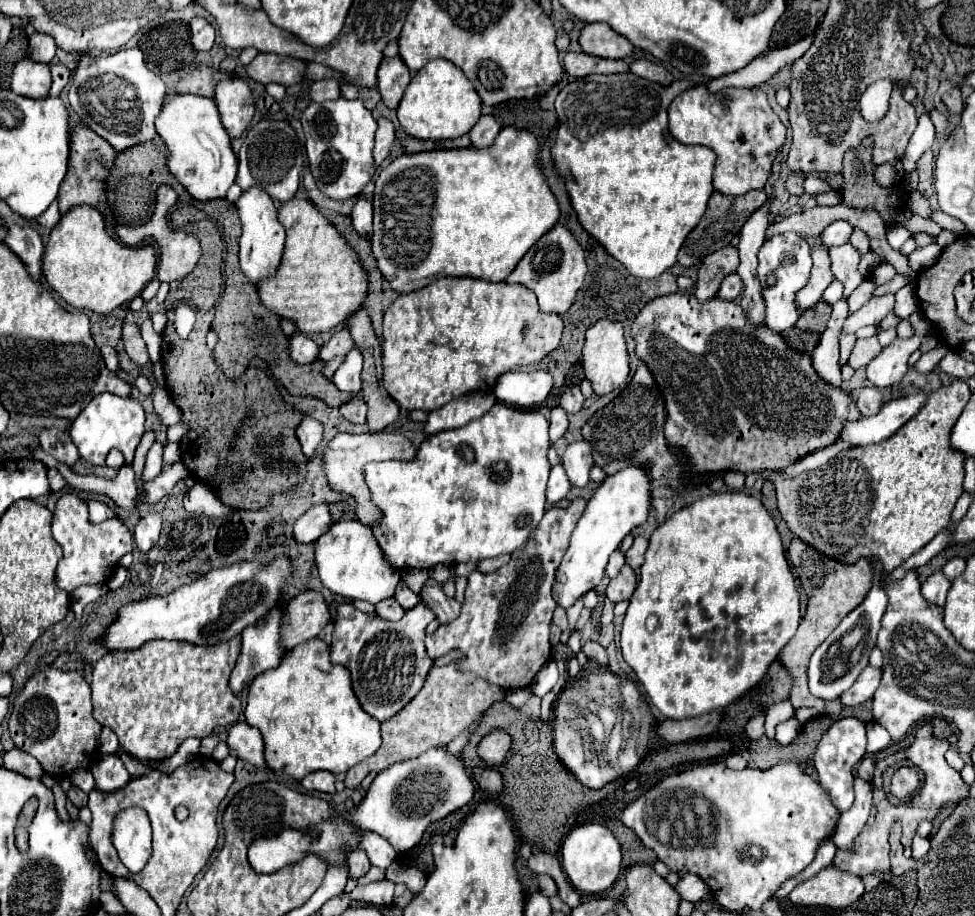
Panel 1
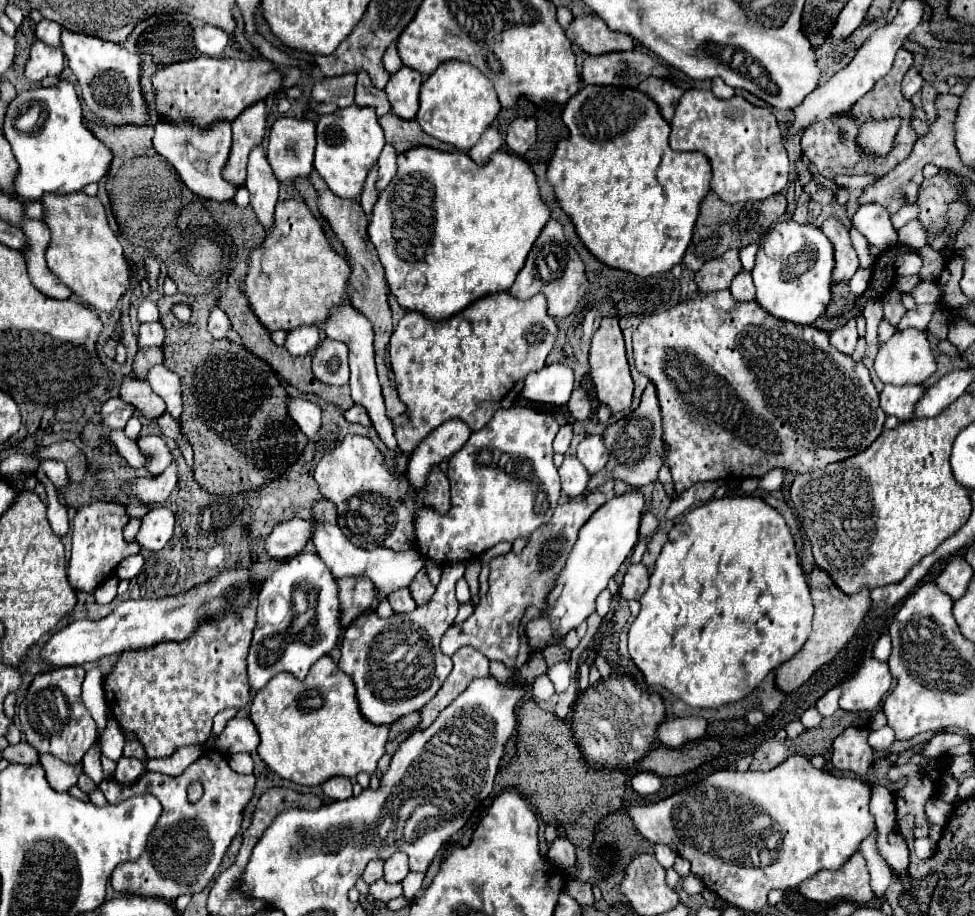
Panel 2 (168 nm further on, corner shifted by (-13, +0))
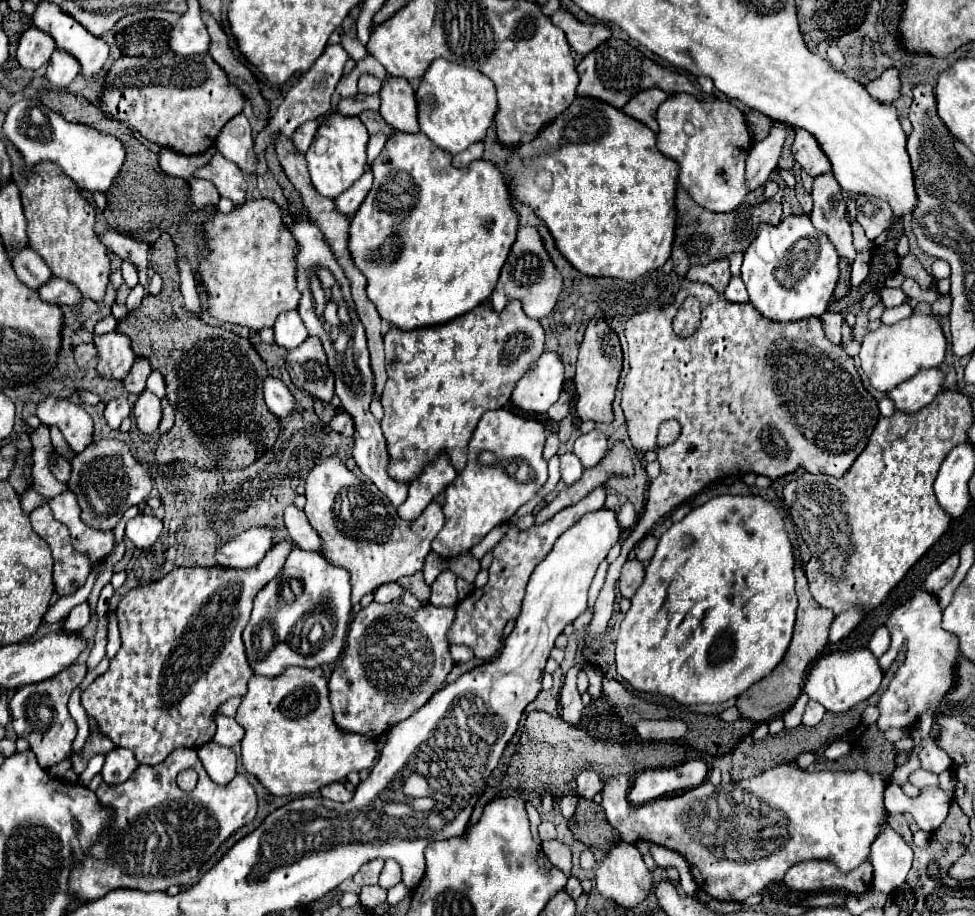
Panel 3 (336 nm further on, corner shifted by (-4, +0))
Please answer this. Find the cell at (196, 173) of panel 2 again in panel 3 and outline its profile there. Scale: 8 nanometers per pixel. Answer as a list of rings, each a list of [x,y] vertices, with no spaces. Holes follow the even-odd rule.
[[[211,147],[207,153],[201,153],[201,155],[181,155],[181,153],[175,153],[173,149],[161,149],[159,151],[159,161],[161,161],[161,169],[167,173],[167,175],[173,175],[173,177],[181,177],[185,181],[189,181],[193,177],[193,173],[197,169],[201,169],[203,165],[209,163],[209,159],[215,155],[215,147]]]

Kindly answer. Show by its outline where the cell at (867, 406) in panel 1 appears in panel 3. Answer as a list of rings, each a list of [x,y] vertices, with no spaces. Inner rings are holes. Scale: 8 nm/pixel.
[[[927,369],[919,371],[919,375],[901,383],[887,395],[895,401],[899,411],[919,411],[935,399],[935,395],[943,389],[943,381],[945,373],[941,369]]]

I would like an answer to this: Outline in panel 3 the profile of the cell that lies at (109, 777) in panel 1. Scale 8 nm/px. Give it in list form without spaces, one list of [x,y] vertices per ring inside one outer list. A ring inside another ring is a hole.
[[[115,747],[111,753],[105,755],[105,765],[101,769],[101,775],[103,775],[105,783],[115,785],[115,783],[127,781],[137,767],[139,767],[139,763],[131,751]]]

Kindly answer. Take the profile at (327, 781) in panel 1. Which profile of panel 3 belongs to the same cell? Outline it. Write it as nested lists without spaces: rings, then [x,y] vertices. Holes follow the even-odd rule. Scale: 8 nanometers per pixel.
[[[331,783],[331,785],[323,787],[323,789],[321,789],[321,795],[323,795],[325,799],[341,801],[341,803],[347,803],[347,801],[353,797],[353,793],[351,793],[351,791],[347,791],[343,783]]]

